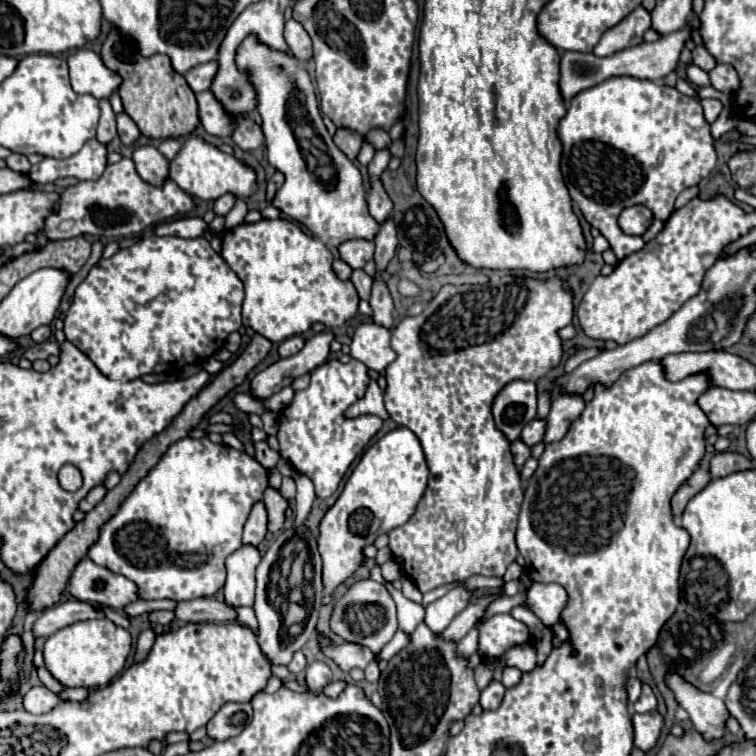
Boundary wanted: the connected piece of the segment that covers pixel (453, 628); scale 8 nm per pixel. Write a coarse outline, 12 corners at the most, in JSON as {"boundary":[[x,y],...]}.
{"boundary":[[480,598],[464,608],[440,632],[446,640],[462,640],[494,598]]}

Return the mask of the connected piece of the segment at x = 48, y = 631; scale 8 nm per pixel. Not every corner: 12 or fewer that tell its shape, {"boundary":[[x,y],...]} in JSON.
{"boundary":[[82,600],[56,604],[34,622],[36,636],[52,636],[80,620],[104,618]]}

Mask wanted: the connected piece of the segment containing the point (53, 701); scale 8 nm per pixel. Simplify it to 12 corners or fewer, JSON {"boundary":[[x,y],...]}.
{"boundary":[[36,686],[24,696],[30,714],[46,714],[58,696],[46,686]]}

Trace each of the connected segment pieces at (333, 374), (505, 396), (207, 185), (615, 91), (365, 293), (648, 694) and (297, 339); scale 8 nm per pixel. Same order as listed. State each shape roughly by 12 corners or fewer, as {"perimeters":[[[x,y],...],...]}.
{"perimeters":[[[328,360],[280,412],[280,456],[334,494],[382,428],[344,416],[368,368]],[[506,384],[492,416],[510,442],[536,416],[536,384]],[[190,136],[170,180],[200,200],[248,198],[256,172]],[[608,78],[558,124],[562,174],[618,260],[718,158],[700,102]],[[364,270],[350,276],[362,300],[370,298],[372,278]],[[644,684],[634,706],[636,712],[656,710],[656,696]],[[292,336],[278,346],[280,358],[296,354],[304,346],[302,336]]]}

